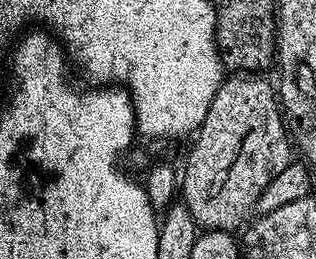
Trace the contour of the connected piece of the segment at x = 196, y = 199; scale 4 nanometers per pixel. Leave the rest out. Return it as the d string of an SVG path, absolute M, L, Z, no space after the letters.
M261 74L230 75L215 94L207 118L192 137L193 145L189 148L185 172L183 168L179 180L179 192L198 229L214 232L240 229L246 223L245 215L256 209L257 200L267 184L290 164L291 140L287 135L287 124L279 111L274 85L270 81L268 84L263 77Z

